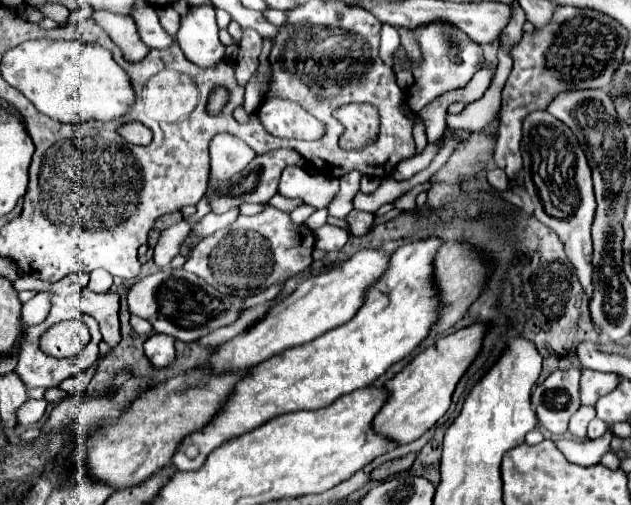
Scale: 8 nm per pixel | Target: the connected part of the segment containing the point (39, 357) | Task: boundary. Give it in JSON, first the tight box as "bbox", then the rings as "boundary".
{"bbox":[16,307,102,388],"boundary":[[[52,307],[46,320],[44,320],[40,326],[28,328],[26,344],[24,344],[24,350],[22,350],[20,360],[18,360],[18,366],[16,366],[18,376],[24,380],[24,384],[26,384],[28,388],[38,388],[38,386],[42,386],[42,388],[52,388],[52,386],[58,386],[64,378],[68,378],[68,376],[72,376],[72,374],[78,374],[80,370],[86,370],[88,366],[92,366],[92,364],[98,360],[98,342],[102,340],[102,336],[100,336],[100,330],[98,330],[98,322],[96,322],[94,318],[90,318],[90,316],[84,316],[84,318],[82,318],[82,322],[88,326],[90,336],[92,336],[90,342],[82,348],[82,354],[78,354],[78,356],[74,356],[74,358],[54,358],[54,356],[48,356],[48,354],[44,354],[44,352],[40,350],[40,336],[52,325],[67,320],[66,314],[67,311],[54,309],[54,307]]]}

